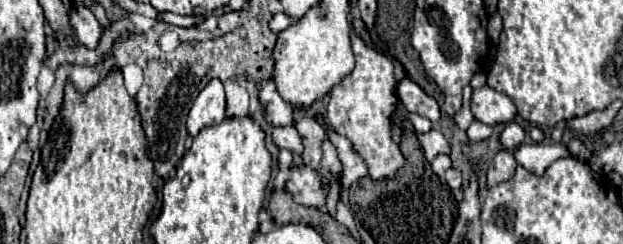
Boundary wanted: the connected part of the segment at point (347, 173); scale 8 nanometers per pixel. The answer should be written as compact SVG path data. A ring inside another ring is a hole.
M328 133L330 141L334 143L336 151L338 151L338 159L342 161L342 177L340 177L340 189L348 189L352 181L356 181L358 177L364 177L366 175L366 163L356 155L356 151L352 149L352 145L338 137L336 133Z

